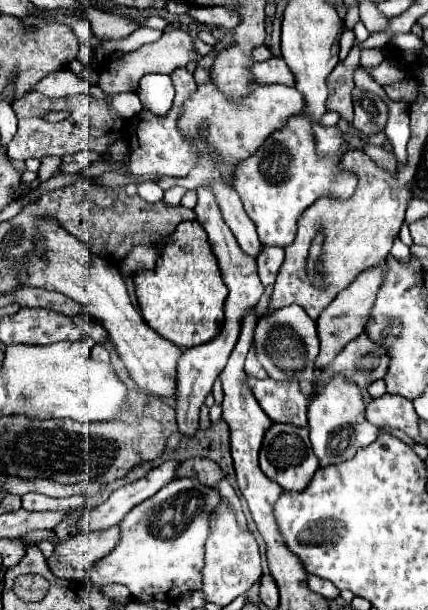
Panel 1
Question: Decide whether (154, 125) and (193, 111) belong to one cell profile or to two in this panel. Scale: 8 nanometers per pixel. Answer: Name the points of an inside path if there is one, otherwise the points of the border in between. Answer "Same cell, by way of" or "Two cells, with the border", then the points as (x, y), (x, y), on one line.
Two cells, with the border (190, 142), (183, 139), (183, 134), (180, 134), (177, 127), (177, 121), (182, 113), (184, 102), (190, 97), (190, 94), (196, 91), (197, 86)

